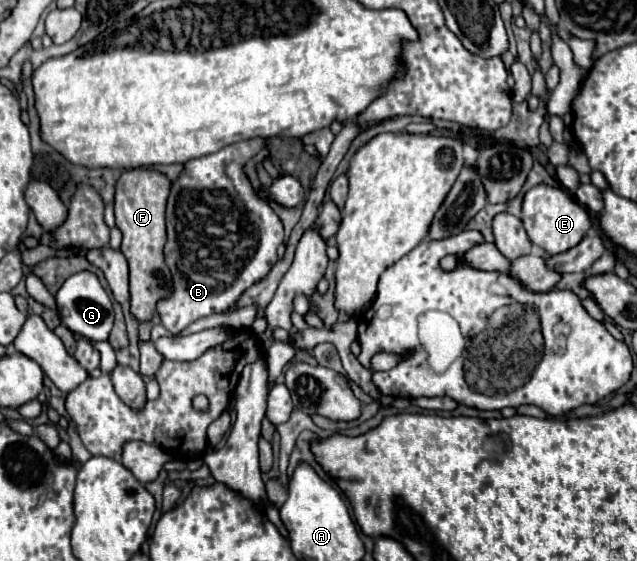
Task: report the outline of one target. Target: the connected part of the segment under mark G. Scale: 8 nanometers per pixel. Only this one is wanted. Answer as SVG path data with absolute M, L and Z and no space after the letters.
M80 271L80 273L74 273L72 277L68 277L56 293L56 305L58 305L58 315L60 315L62 323L72 333L86 337L86 339L94 339L94 341L108 339L112 321L114 321L114 311L112 311L110 297L106 295L104 287L100 285L100 281L94 273Z

